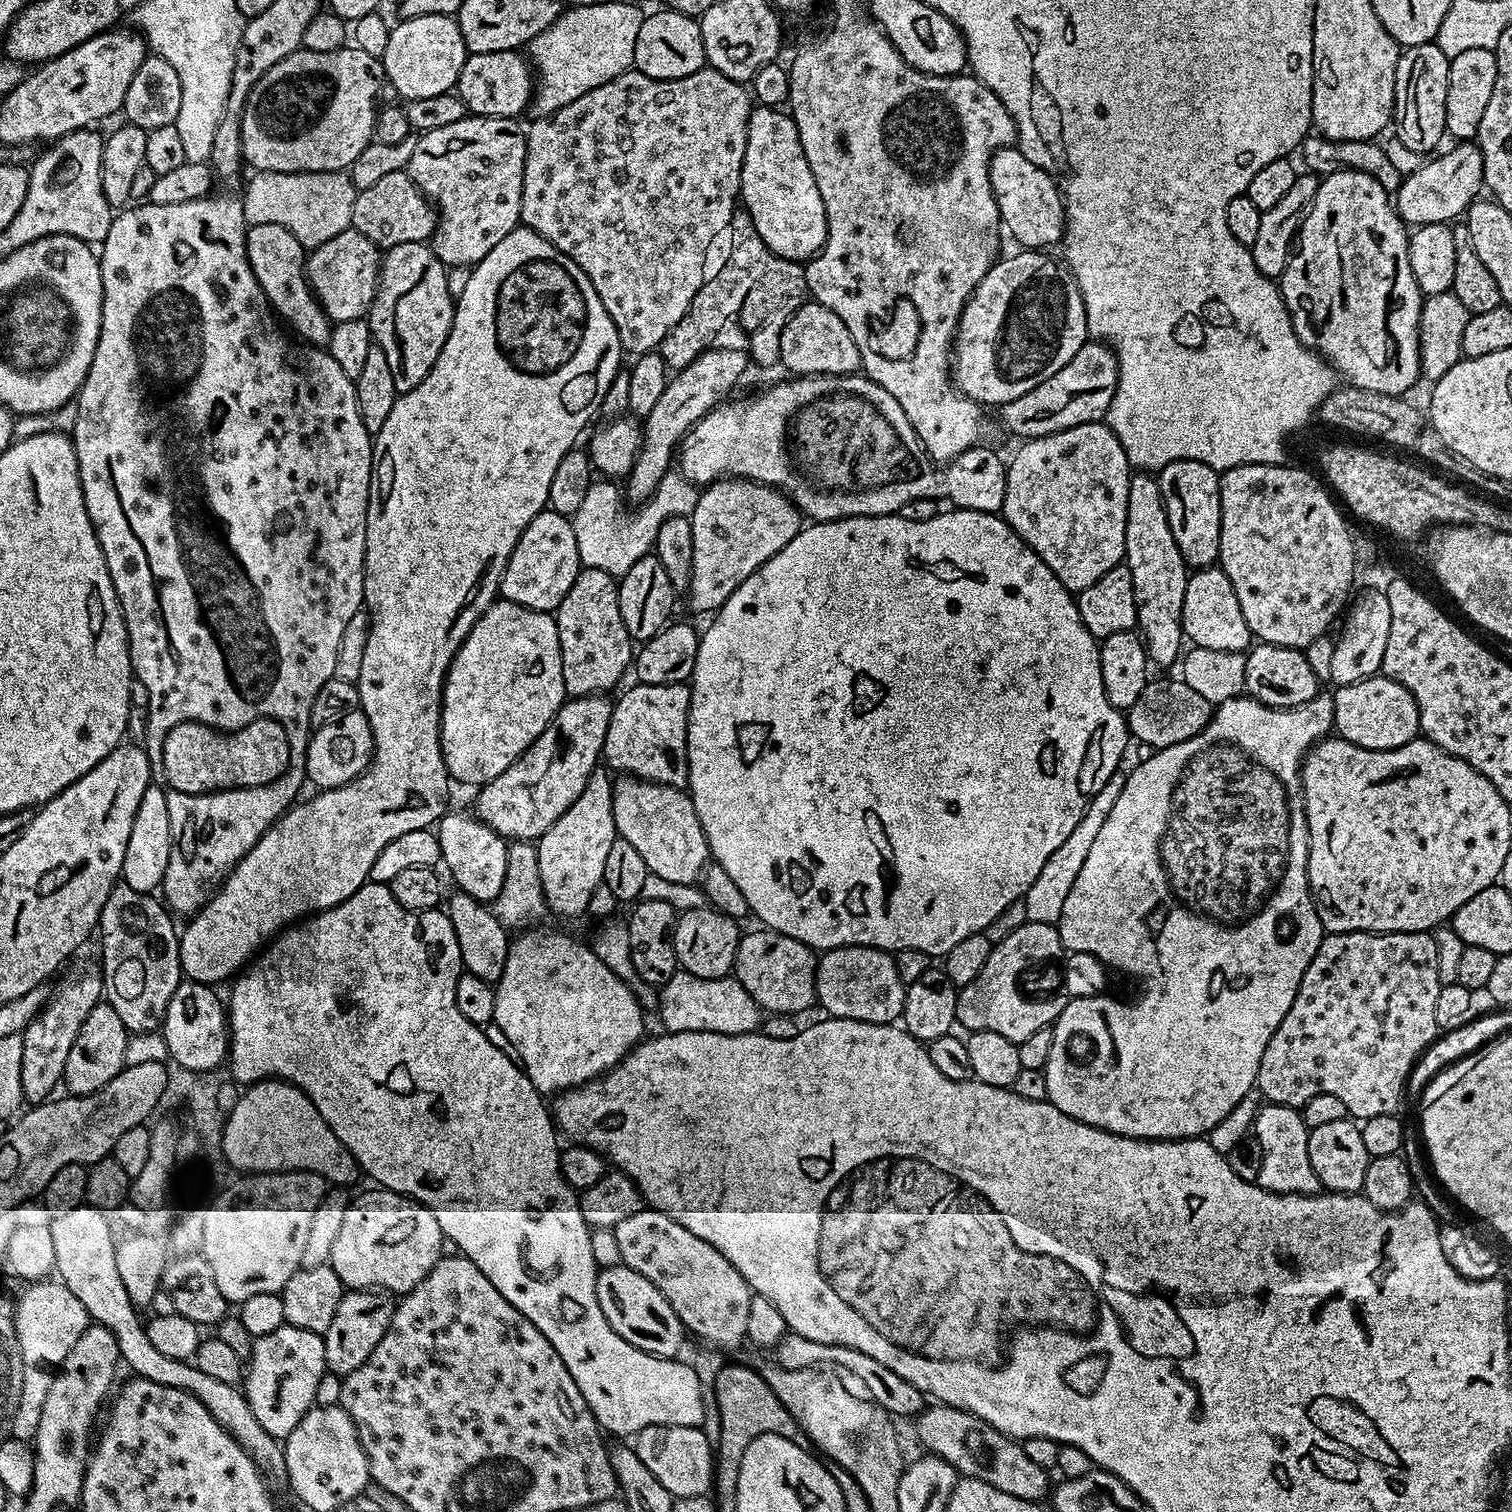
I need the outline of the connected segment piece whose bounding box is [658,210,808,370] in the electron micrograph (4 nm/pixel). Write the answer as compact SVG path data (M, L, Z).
M737 210L732 215L730 237L732 249L728 261L705 279L702 290L694 294L688 313L666 334L658 349L669 369L679 370L690 366L700 353L717 343L716 335L731 316L740 312L740 320L748 331L747 351L751 359L760 364L776 364L780 358L780 339L786 322L806 302L808 283L804 277L804 264L775 256L762 242L750 214Z

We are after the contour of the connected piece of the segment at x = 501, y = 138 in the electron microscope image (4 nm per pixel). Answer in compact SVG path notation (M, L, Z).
M469 114L458 122L450 122L425 132L417 139L414 158L410 158L406 171L408 177L432 201L438 213L436 230L430 237L430 247L432 253L448 268L475 266L521 223L522 178L528 137L522 124L520 128L520 123L516 118Z

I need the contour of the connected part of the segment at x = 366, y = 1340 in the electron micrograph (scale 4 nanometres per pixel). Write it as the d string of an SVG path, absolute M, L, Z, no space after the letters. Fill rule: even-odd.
M345 1291L342 1302L338 1302L338 1310L334 1310L334 1319L322 1334L326 1350L324 1363L327 1371L335 1372L337 1376L343 1378L358 1370L358 1366L362 1366L362 1362L370 1358L374 1346L378 1346L378 1342L382 1342L382 1338L388 1333L393 1311L393 1297L383 1291Z

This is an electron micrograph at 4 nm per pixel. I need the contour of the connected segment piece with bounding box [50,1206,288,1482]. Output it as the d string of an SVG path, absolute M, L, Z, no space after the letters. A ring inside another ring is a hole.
M81 1206L69 1212L61 1212L55 1217L56 1221L51 1221L54 1258L56 1259L55 1271L58 1273L59 1283L68 1288L70 1294L74 1294L74 1298L78 1298L78 1302L82 1302L82 1306L86 1306L89 1317L95 1323L101 1324L106 1330L110 1330L110 1334L114 1334L114 1340L118 1342L121 1361L125 1365L129 1364L136 1371L133 1373L137 1377L150 1382L158 1382L158 1386L180 1388L183 1392L188 1392L194 1398L198 1398L198 1402L202 1402L202 1406L206 1406L206 1410L210 1410L214 1422L218 1422L218 1426L226 1429L236 1439L238 1446L242 1446L242 1450L246 1450L246 1454L250 1454L256 1467L269 1481L287 1481L288 1471L286 1470L283 1443L277 1437L266 1434L266 1430L262 1430L258 1418L254 1418L254 1410L250 1410L250 1402L237 1385L221 1382L218 1378L204 1373L203 1370L198 1370L195 1362L166 1358L166 1354L158 1354L158 1350L154 1350L154 1346L150 1346L150 1338L146 1338L146 1327L142 1320L140 1324L140 1316L136 1313L139 1312L137 1305L133 1304L130 1294L126 1294L126 1286L122 1286L122 1278L118 1275L118 1258L116 1257L118 1241L112 1237L112 1224L108 1221L108 1216L107 1211L99 1208Z

